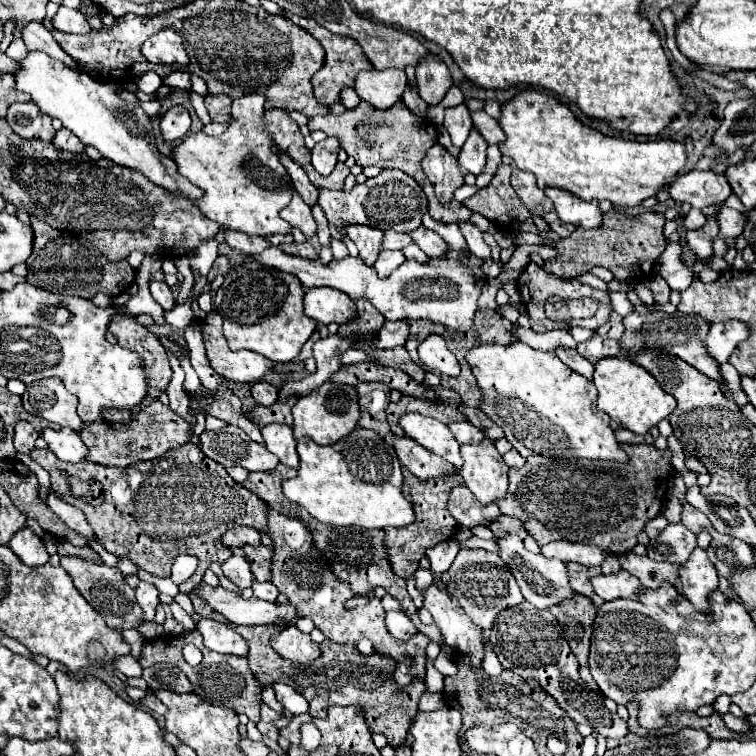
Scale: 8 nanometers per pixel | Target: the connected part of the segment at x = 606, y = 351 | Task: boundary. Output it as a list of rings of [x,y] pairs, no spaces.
[[[593,334],[589,340],[577,344],[577,352],[587,358],[589,362],[599,362],[601,358],[609,358],[609,356],[621,356],[621,346],[617,340],[605,340],[597,334]]]

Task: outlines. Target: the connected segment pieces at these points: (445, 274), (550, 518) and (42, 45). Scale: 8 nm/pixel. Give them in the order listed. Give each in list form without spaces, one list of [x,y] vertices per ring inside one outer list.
[[[267,248],[261,256],[253,256],[265,266],[291,272],[295,274],[301,284],[309,288],[319,288],[319,286],[329,286],[335,290],[345,292],[353,300],[367,298],[383,316],[385,320],[431,320],[437,324],[443,324],[449,330],[469,330],[473,326],[473,316],[477,312],[477,300],[481,294],[481,286],[487,282],[485,274],[481,272],[481,262],[477,256],[471,252],[455,252],[449,248],[445,258],[435,258],[425,264],[419,262],[405,262],[401,264],[391,276],[379,278],[377,270],[373,266],[367,266],[359,256],[357,258],[343,258],[343,260],[333,260],[329,264],[321,264],[299,258],[299,256],[289,256],[281,252],[279,248]]]
[[[621,446],[629,454],[629,464],[607,462],[607,460],[585,460],[585,458],[545,458],[545,456],[529,456],[525,466],[509,470],[509,492],[503,500],[499,500],[499,508],[505,516],[519,518],[527,532],[537,540],[539,546],[545,546],[553,540],[569,540],[581,544],[595,544],[609,552],[631,550],[637,544],[637,534],[645,528],[645,524],[659,516],[663,508],[663,500],[667,496],[671,474],[673,474],[673,452],[659,450],[655,446]]]
[[[31,22],[23,28],[23,42],[27,44],[29,50],[39,50],[39,52],[47,52],[49,56],[53,56],[55,60],[61,60],[65,64],[69,64],[69,68],[77,68],[79,72],[85,72],[77,62],[71,60],[71,56],[53,40],[51,32],[39,24],[39,22]]]

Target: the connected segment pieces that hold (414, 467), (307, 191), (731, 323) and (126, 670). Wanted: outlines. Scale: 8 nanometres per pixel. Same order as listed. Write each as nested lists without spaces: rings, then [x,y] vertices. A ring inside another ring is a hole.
[[[393,436],[393,448],[395,448],[401,464],[405,468],[409,468],[409,472],[413,472],[415,476],[421,476],[421,480],[453,472],[453,466],[449,462],[445,462],[441,456],[429,452],[421,444],[409,440],[407,436]]]
[[[279,152],[279,156],[281,156],[281,162],[283,162],[283,166],[287,168],[291,180],[293,180],[295,190],[301,194],[301,198],[305,200],[305,204],[309,204],[309,206],[317,204],[317,188],[311,184],[311,180],[307,178],[305,170],[301,170],[299,164],[295,164],[295,162],[293,162],[289,156],[285,156],[283,152]]]
[[[725,320],[711,326],[707,334],[707,352],[719,362],[727,362],[739,342],[749,338],[749,328],[739,320]]]
[[[121,656],[121,658],[115,662],[115,668],[117,668],[119,672],[123,672],[127,678],[129,678],[129,676],[141,676],[141,672],[143,672],[139,660],[133,658],[133,656]]]

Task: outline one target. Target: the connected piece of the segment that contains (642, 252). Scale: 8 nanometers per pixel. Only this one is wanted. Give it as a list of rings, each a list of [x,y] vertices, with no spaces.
[[[623,212],[603,214],[603,226],[597,230],[577,228],[569,238],[555,242],[557,258],[543,264],[543,270],[559,278],[571,278],[589,272],[595,266],[603,266],[613,272],[619,282],[645,282],[657,272],[657,260],[665,249],[663,227],[666,222],[664,214],[645,212],[639,216]]]

